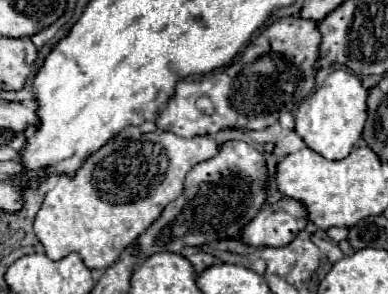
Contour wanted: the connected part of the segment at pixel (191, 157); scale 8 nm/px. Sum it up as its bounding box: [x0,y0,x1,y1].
[35,131,219,269]

